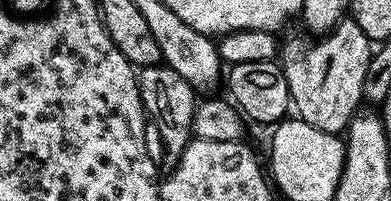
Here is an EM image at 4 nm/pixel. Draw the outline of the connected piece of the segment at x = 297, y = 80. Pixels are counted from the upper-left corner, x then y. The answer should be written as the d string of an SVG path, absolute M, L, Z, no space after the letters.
M344 18L334 30L311 43L315 44L302 44L299 40L291 40L281 48L281 67L289 86L294 115L300 120L309 122L309 126L317 126L317 130L336 134L346 133L347 125L360 111L359 104L364 103L365 70L369 70L373 51L372 41L368 40L354 19Z

